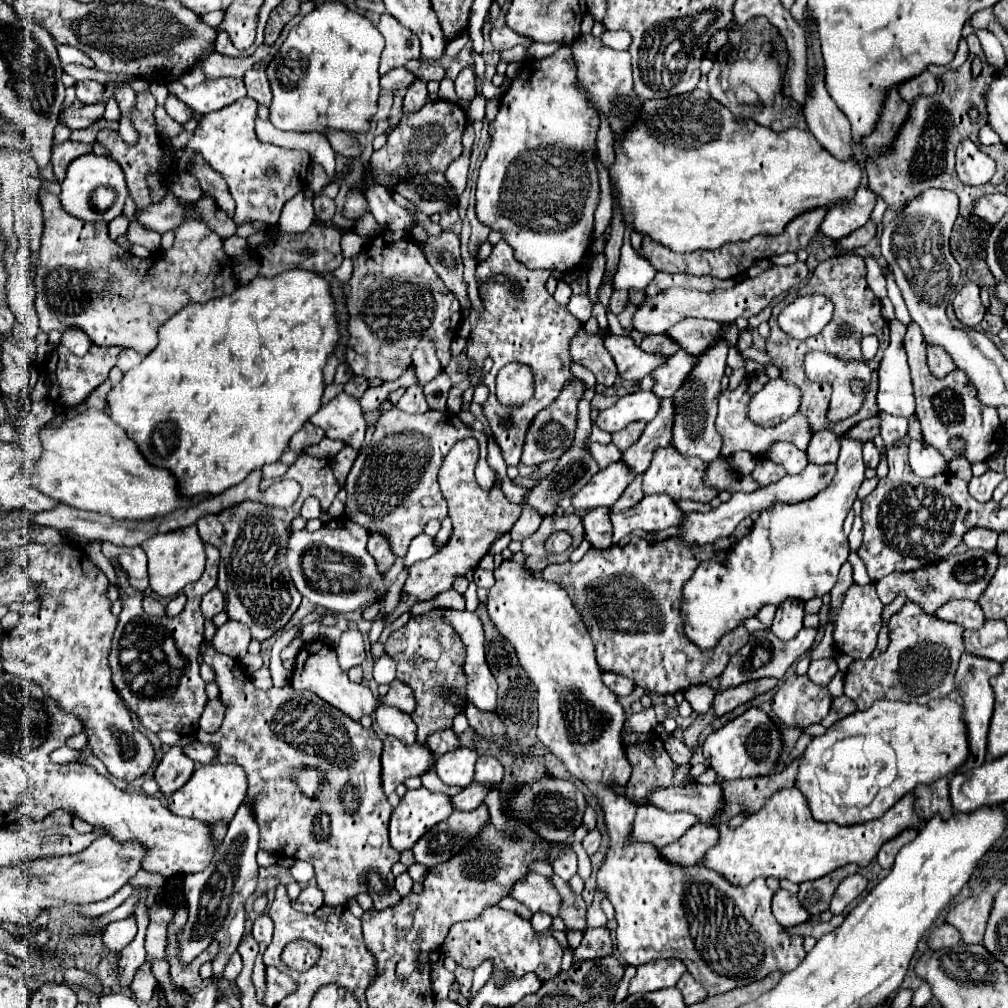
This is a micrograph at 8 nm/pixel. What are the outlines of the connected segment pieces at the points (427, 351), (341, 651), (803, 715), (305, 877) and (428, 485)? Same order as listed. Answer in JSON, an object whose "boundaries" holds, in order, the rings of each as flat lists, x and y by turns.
{"boundaries":[[[418,344,416,352,412,354,412,362,416,366,416,374,418,374,420,384,430,382,440,372,444,372,444,368,440,366,440,360,436,358,436,352,434,352,432,344]],[[346,630,340,638,340,644,336,646,336,652,338,652,340,666,346,670,362,664,366,656,366,644,360,630]],[[792,674,786,678,772,698,772,710,784,726,796,724,806,728,810,724,822,722,830,708,832,694,828,688,814,684,806,674]],[[298,860,298,862,290,868,290,872,292,872,292,876,294,876,296,882,308,884,308,882,314,878,314,868,312,868,312,864,302,862,302,860]],[[398,408,384,412,380,416,380,422,376,424,376,430,374,430,370,444,360,450,360,454,358,454,358,458,346,478,346,484,344,484,344,488,348,492,346,516,352,522,368,528,370,532,384,532,384,536,388,536,388,540,392,540,392,550,396,552,396,556,406,556,406,550,408,550,412,538,416,538,418,534,424,532,424,526,428,520,432,520,432,518,444,520,448,516,448,504,440,492,436,476,438,476,440,464,442,464,442,458,450,452,450,448,458,440,468,438,468,436,476,438,480,444,480,460,476,466,476,480,478,480,480,488,490,490,496,482,496,474,486,462,486,436,482,432,476,432,476,430,464,426,460,422,460,418,450,410,446,410,446,412,428,410,420,416,404,414]]]}

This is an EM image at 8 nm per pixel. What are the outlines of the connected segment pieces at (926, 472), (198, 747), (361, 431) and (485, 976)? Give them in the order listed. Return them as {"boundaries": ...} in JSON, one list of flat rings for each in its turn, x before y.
{"boundaries":[[[920,442,908,444,908,458,910,458,912,470,922,478,948,470,948,462,940,456,940,452,932,446,930,446,930,450,926,450,926,444,920,444]],[[196,740,194,744,188,744,186,754,188,754,194,762,200,762,200,764,212,764,212,762,216,762,216,758,218,758,214,744,202,744,202,742,198,742,198,740]],[[346,394,336,396,326,406,322,406,320,412,312,416,310,422,322,428,328,438,342,440,354,450,360,450,364,444,366,424,364,424,362,408,358,400,352,396]],[[491,960,485,961,475,969,470,998,473,998,478,993,478,990,480,990,480,988,490,978,492,969,493,964]]]}

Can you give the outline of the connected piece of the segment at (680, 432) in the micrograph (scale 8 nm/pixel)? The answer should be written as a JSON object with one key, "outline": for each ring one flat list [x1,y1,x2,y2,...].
{"outline":[[718,342,708,352,704,352,700,356,700,362,694,368,692,376,688,376,684,388,680,388,680,392,676,392,676,396,674,396,676,432,674,432,672,444,684,458,696,456,696,458,708,462,708,460,714,460,720,452,722,440,714,428,714,418,716,418,716,408,718,408,716,400,718,400,718,392,720,392,720,380,726,370,726,352,728,352,728,346,724,342]]}

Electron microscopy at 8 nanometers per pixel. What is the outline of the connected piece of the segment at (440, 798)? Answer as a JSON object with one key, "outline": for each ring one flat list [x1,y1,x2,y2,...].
{"outline":[[418,788,418,790,408,790,406,796,400,800,400,804,394,808,392,818,390,818,390,842,396,850,410,850,416,840,428,832,432,826,436,826,438,822,446,820,450,814,454,812,452,808,452,798,448,794,434,794,426,788]]}

